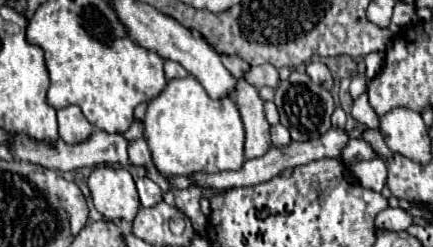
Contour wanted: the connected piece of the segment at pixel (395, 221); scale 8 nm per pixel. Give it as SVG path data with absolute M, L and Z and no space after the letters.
M387 207L385 211L381 211L375 219L375 229L381 231L381 229L387 229L387 231L405 231L409 225L411 225L413 217L407 215L403 209L393 209L393 207Z

